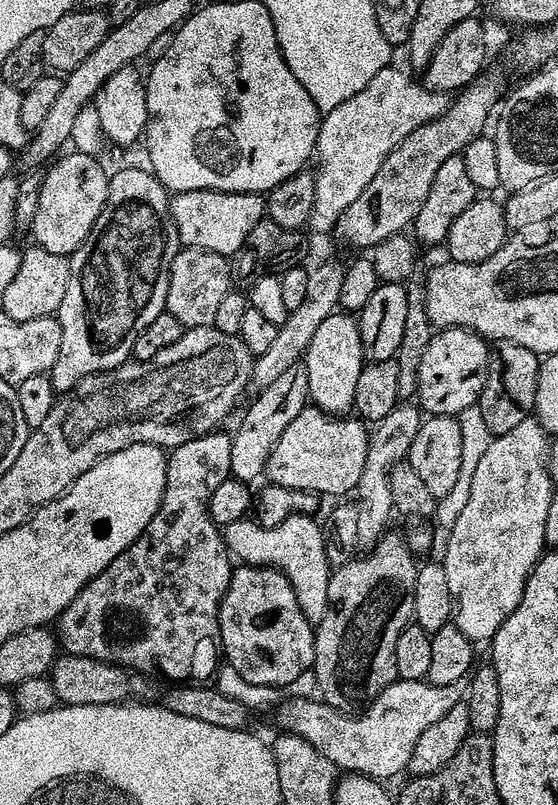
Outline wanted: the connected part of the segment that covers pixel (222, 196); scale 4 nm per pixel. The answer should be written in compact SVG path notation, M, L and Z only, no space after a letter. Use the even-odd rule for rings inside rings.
M190 190L171 197L166 209L170 224L176 227L176 236L186 248L201 248L214 254L235 257L236 251L246 242L250 230L266 216L266 200L255 192L212 192Z

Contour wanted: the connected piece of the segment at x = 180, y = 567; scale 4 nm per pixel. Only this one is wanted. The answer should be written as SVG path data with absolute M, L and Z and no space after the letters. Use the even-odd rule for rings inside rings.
M213 430L204 433L203 436L196 436L193 440L182 442L167 453L168 477L166 478L166 486L162 494L162 502L158 506L154 518L150 518L146 530L142 530L140 537L129 548L122 550L122 554L118 554L118 558L114 558L114 562L110 562L110 566L106 566L106 570L102 570L97 574L76 595L74 602L70 602L70 606L66 606L66 610L61 612L58 617L58 625L60 624L60 628L58 627L58 644L67 655L94 658L107 664L117 664L119 668L126 668L145 674L152 674L152 671L161 672L162 675L169 676L172 682L204 682L207 681L204 679L215 670L216 656L218 660L218 637L220 634L220 603L228 589L228 582L234 571L234 564L230 559L228 548L224 544L221 529L212 520L208 510L208 504L211 501L211 495L214 494L214 490L218 489L218 486L222 485L224 480L229 479L232 471L230 466L232 437L227 431L225 433L220 431Z

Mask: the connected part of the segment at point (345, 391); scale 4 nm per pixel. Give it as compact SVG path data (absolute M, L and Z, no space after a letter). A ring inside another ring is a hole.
M337 310L322 322L322 326L311 329L310 346L304 351L302 363L308 375L309 401L330 416L351 413L358 374L362 374L366 363L357 317Z

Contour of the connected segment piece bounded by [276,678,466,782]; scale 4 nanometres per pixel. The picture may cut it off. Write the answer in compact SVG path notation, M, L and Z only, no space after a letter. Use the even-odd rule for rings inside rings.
M397 678L359 714L340 712L320 698L307 700L304 696L296 696L277 710L276 724L285 733L310 742L310 746L337 769L388 782L391 776L407 769L410 754L414 754L414 742L422 738L422 730L434 726L450 706L461 703L465 691L463 683L434 686L424 680Z

